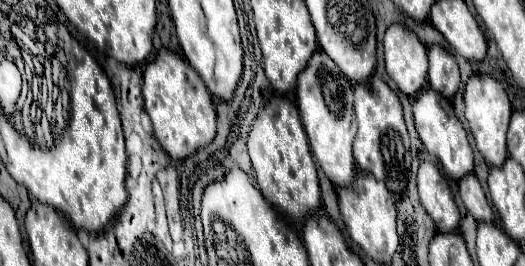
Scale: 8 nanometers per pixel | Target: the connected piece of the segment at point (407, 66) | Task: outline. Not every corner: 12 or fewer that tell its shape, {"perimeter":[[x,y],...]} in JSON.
{"perimeter":[[391,24],[385,68],[401,92],[427,84],[427,48],[413,30]]}

